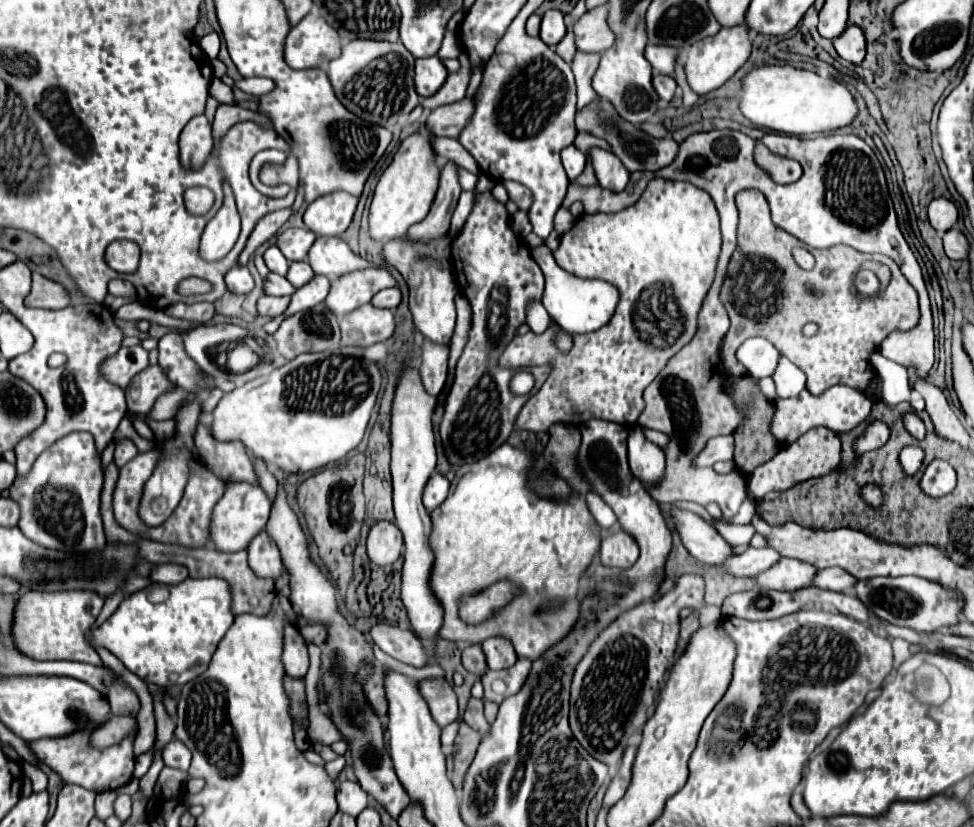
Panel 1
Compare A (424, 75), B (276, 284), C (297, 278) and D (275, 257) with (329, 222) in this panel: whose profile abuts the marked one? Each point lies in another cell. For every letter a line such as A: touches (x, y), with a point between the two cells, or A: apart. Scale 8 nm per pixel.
A: apart
B: apart
C: apart
D: apart

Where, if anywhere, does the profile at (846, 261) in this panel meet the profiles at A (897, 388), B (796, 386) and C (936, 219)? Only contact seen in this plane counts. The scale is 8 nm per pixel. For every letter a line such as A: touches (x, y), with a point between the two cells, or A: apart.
A: touches (870, 359)
B: touches (797, 367)
C: apart

